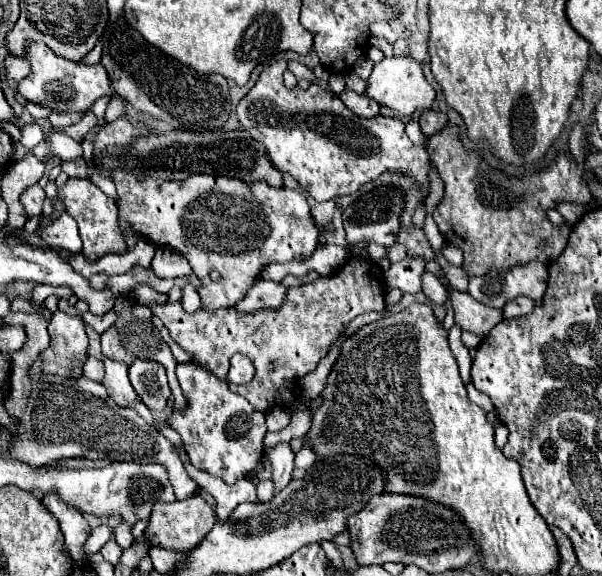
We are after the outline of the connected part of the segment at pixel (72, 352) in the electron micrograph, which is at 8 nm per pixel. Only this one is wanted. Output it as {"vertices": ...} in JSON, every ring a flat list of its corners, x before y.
{"vertices":[[55,311,49,323,51,345,31,367,31,377,37,379,41,373,55,373,63,377,79,377,87,359,87,335,85,323,79,315,67,315]]}

